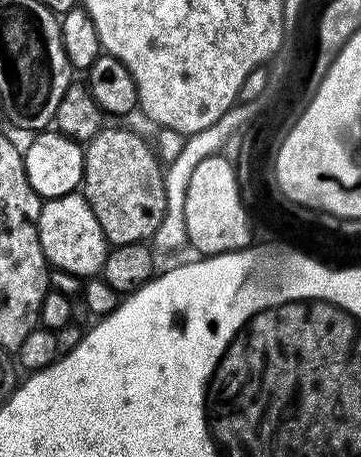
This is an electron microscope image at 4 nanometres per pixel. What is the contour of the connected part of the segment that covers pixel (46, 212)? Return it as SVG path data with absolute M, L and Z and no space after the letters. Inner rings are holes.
M79 192L44 201L39 213L39 239L47 261L54 269L80 276L98 275L109 251L107 237L101 232L101 224L97 224L97 216L93 216L93 208L89 208Z

